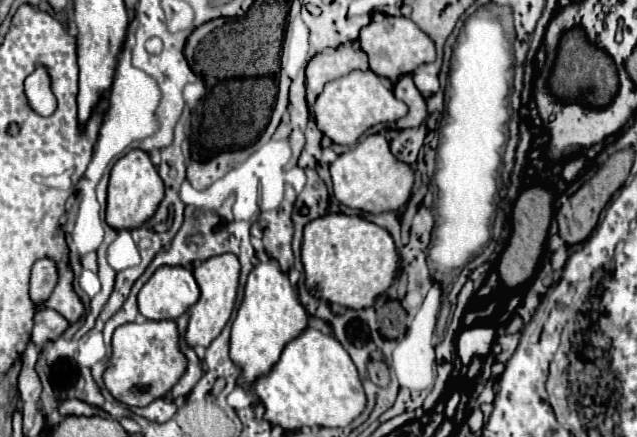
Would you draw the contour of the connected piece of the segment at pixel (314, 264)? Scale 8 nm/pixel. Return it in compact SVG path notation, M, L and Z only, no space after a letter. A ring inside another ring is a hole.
M343 213L323 215L305 225L301 259L309 291L317 299L349 309L371 307L391 287L401 269L393 237L383 227Z

